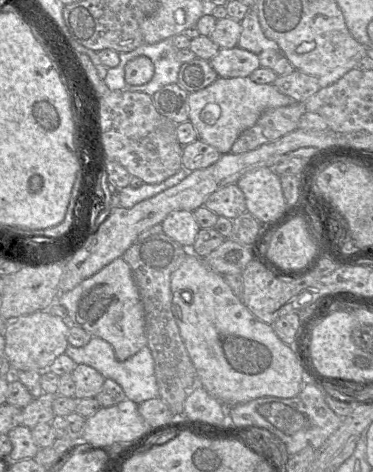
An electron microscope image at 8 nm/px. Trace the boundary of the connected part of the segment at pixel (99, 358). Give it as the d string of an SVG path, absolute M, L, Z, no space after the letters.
M92 337L90 342L83 347L69 345L65 354L77 365L88 365L100 372L105 379L116 381L123 389L126 398L136 404L141 404L146 400L159 397L154 359L147 345L127 360L119 361L115 356L113 347L107 341L99 337Z

